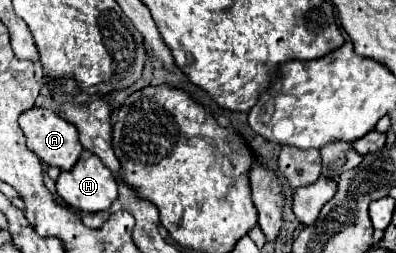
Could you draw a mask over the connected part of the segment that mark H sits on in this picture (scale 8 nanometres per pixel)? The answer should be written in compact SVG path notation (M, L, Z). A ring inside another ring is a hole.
M81 158L71 170L57 178L57 194L83 212L101 212L117 198L117 180L113 172L97 158Z

